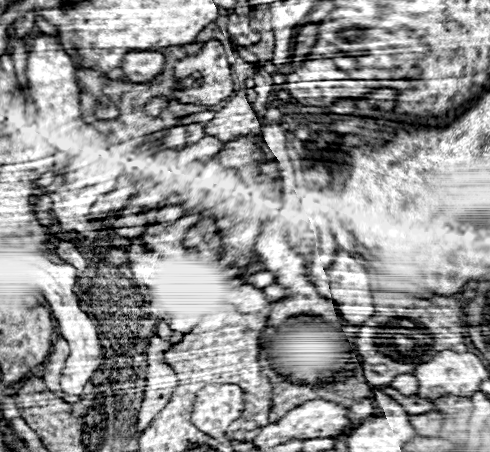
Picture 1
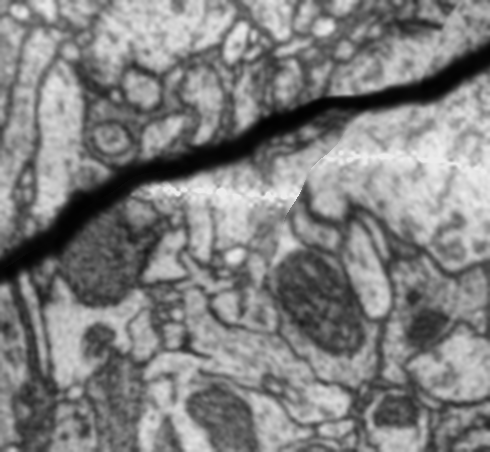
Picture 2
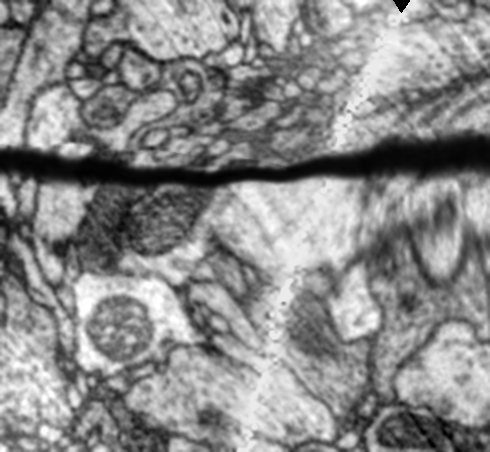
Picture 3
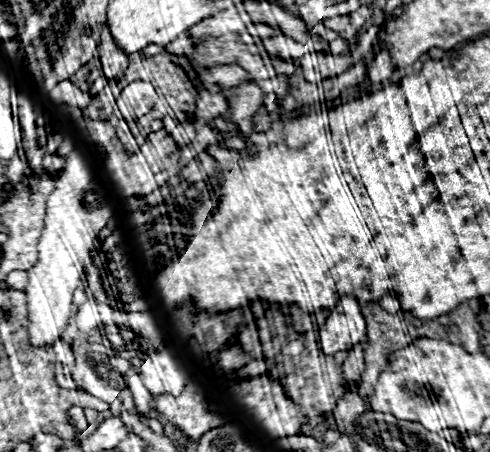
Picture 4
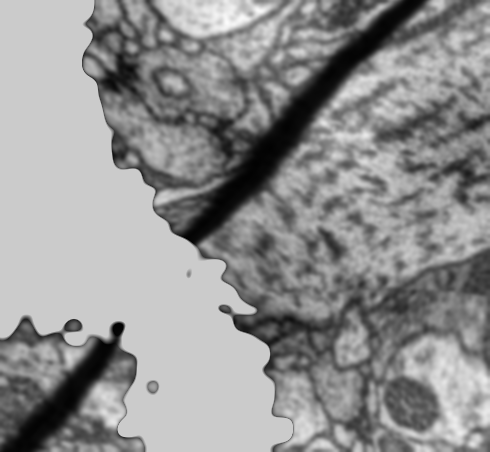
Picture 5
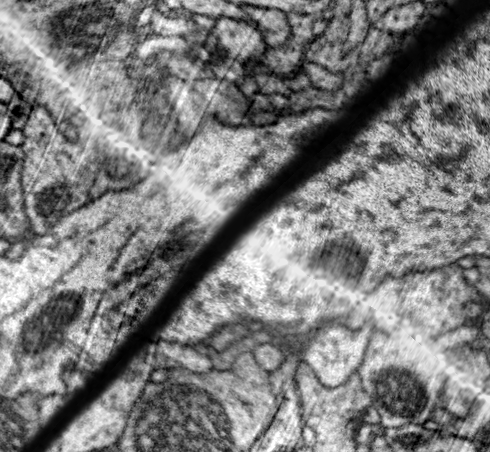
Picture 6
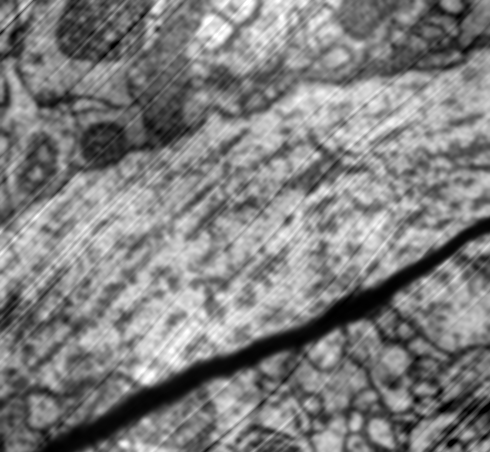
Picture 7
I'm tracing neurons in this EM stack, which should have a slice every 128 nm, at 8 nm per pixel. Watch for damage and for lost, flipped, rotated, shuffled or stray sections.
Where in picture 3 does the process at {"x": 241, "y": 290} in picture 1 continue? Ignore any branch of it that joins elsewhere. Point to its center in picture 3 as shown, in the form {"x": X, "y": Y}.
{"x": 216, "y": 298}

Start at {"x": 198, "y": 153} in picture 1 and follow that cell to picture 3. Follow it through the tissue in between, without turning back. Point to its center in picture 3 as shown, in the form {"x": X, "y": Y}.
{"x": 179, "y": 146}

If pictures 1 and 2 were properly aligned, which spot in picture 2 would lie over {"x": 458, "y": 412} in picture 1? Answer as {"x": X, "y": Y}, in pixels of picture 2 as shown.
{"x": 455, "y": 411}

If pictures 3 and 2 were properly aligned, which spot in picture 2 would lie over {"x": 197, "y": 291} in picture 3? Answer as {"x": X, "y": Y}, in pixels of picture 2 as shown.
{"x": 181, "y": 307}

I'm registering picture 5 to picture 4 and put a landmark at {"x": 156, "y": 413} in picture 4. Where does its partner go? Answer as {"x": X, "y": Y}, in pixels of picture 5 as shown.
{"x": 126, "y": 445}

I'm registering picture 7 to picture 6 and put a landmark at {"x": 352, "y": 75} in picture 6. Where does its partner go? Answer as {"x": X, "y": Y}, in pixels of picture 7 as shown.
{"x": 336, "y": 61}

